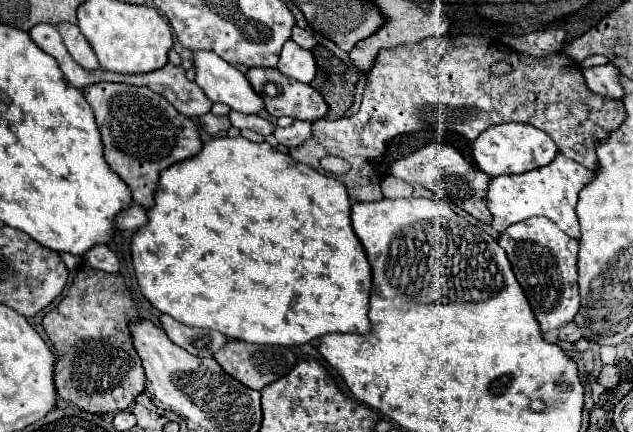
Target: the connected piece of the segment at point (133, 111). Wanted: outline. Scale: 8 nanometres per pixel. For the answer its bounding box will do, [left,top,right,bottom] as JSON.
[82,82,202,210]

